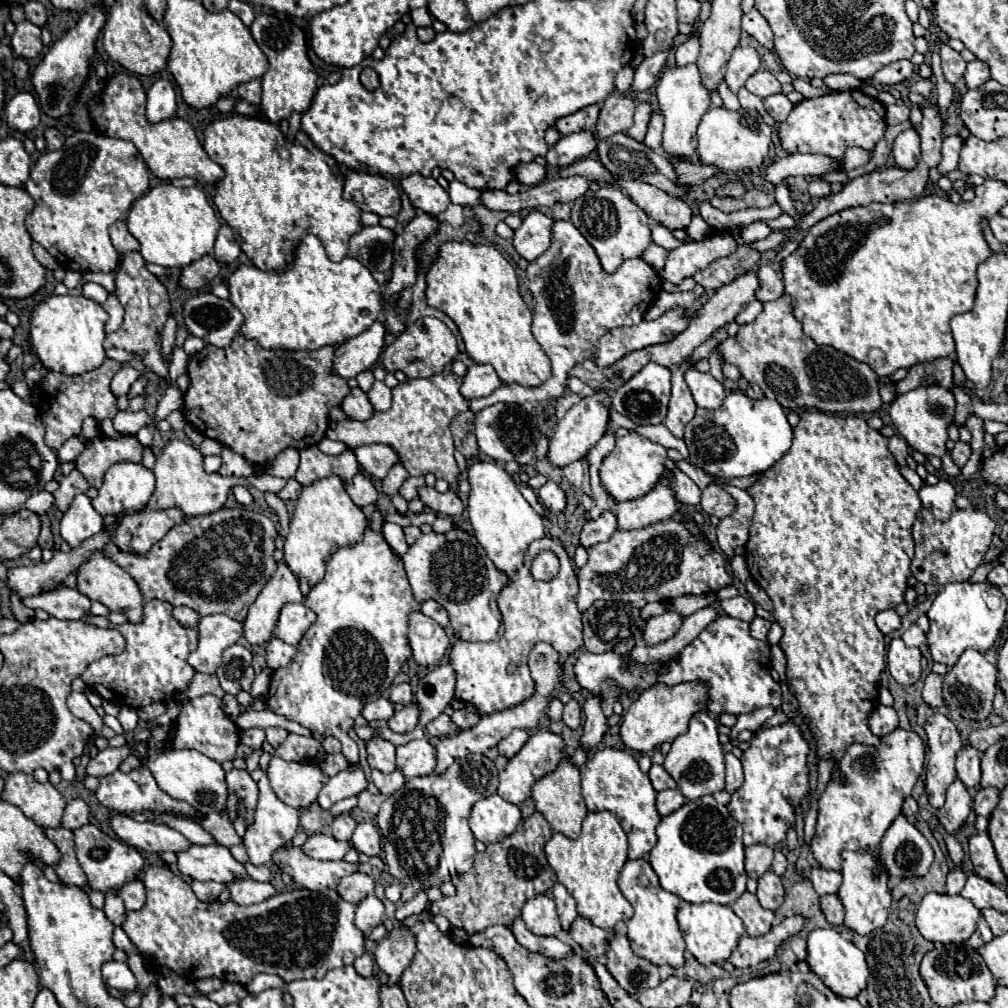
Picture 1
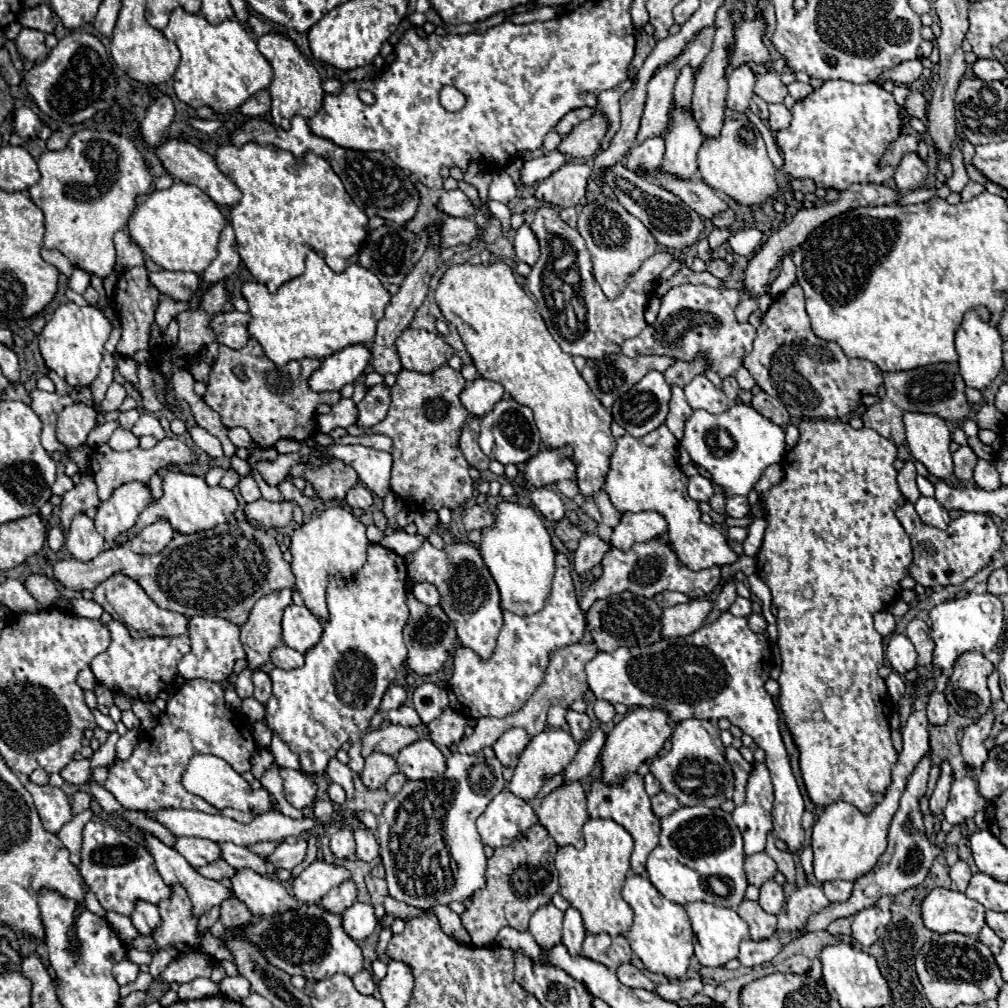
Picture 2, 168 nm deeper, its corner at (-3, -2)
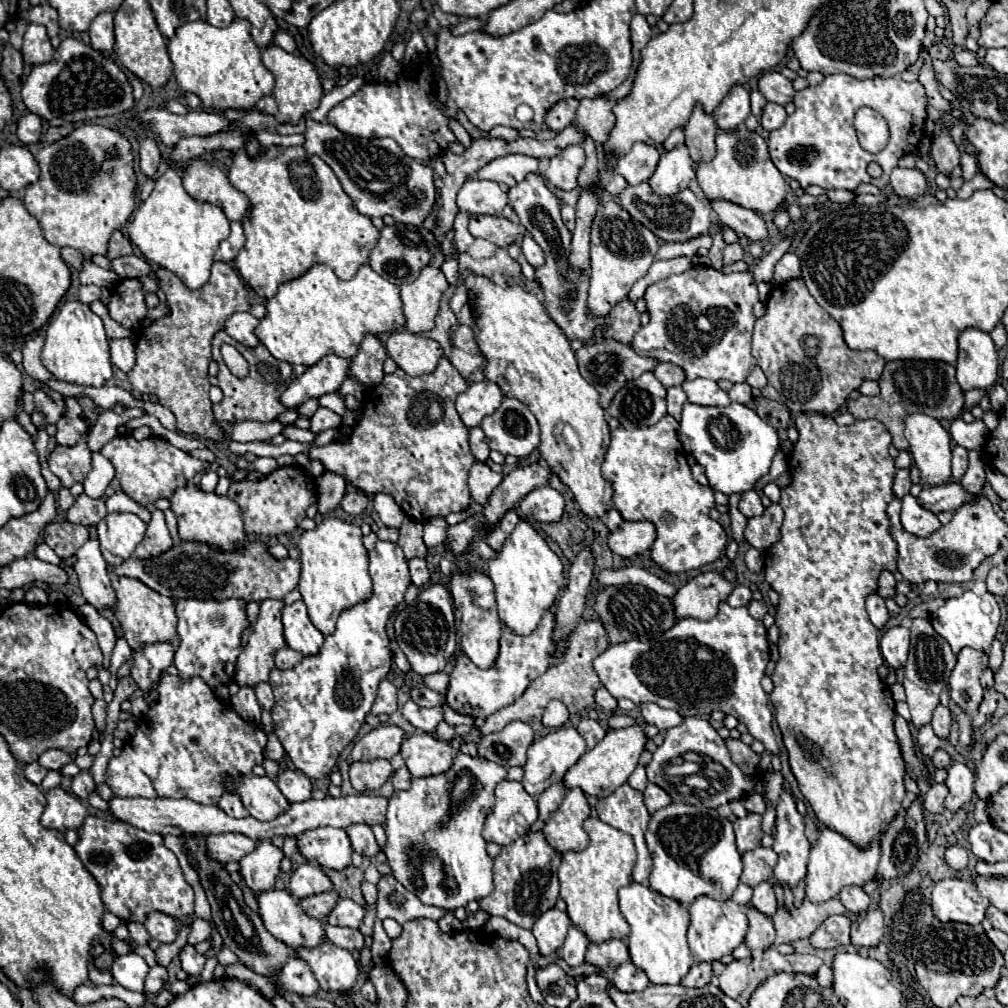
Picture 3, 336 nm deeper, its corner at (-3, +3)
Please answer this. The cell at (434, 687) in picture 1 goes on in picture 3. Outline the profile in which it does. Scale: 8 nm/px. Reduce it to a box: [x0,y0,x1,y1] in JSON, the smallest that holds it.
[410,686,446,708]

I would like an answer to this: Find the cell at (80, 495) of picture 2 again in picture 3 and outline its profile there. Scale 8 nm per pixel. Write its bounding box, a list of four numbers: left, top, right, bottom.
[68,494,108,528]

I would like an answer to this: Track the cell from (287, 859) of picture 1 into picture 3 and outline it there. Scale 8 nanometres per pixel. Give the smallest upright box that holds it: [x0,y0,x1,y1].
[290,862,332,900]

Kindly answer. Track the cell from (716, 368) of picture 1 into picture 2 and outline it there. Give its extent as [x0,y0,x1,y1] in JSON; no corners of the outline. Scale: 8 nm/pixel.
[722,377,738,401]

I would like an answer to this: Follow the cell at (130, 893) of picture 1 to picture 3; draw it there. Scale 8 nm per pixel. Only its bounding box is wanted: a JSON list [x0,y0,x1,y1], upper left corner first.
[144,914,178,944]

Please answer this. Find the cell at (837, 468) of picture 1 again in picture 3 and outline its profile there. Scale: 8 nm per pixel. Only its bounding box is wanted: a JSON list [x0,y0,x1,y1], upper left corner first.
[764,412,906,848]

